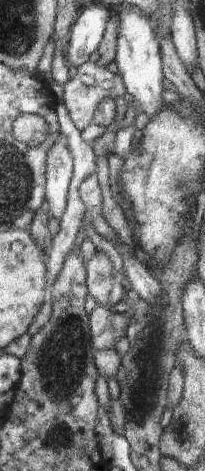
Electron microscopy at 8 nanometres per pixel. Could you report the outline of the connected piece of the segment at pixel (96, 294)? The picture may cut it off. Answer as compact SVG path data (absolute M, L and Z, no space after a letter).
M104 251L96 253L87 262L87 288L97 305L110 307L109 292L114 283L113 265Z

